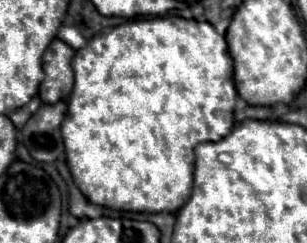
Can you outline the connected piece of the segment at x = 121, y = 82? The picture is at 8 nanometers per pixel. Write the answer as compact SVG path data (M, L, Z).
M137 18L133 22L115 26L105 34L93 36L87 46L75 52L71 60L75 72L75 86L69 98L69 112L61 124L67 166L73 174L79 190L89 198L89 202L123 212L171 212L175 214L189 198L193 186L194 148L199 142L219 142L231 132L234 124L234 108L238 99L235 82L233 82L233 62L227 50L225 36L221 36L209 22L185 20L185 18Z

